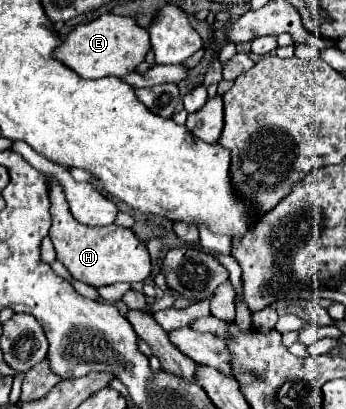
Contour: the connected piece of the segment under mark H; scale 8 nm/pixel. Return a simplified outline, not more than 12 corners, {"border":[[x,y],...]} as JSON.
{"border":[[52,174],[50,238],[74,280],[98,288],[150,276],[130,228],[80,224]]}

